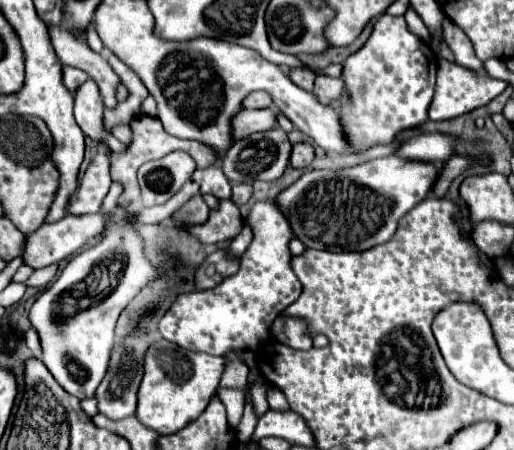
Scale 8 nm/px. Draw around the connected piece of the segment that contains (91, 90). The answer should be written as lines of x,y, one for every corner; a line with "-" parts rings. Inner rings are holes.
87,79
85,85
81,85
81,89
75,93
75,119
81,131
95,143
105,143
115,153
125,149
125,145
115,139
103,125
103,101
93,79

